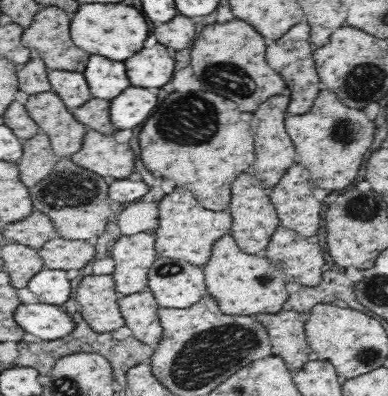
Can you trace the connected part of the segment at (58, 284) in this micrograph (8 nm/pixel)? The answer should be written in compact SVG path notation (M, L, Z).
M44 268L29 280L28 288L43 304L61 305L71 296L66 271Z

